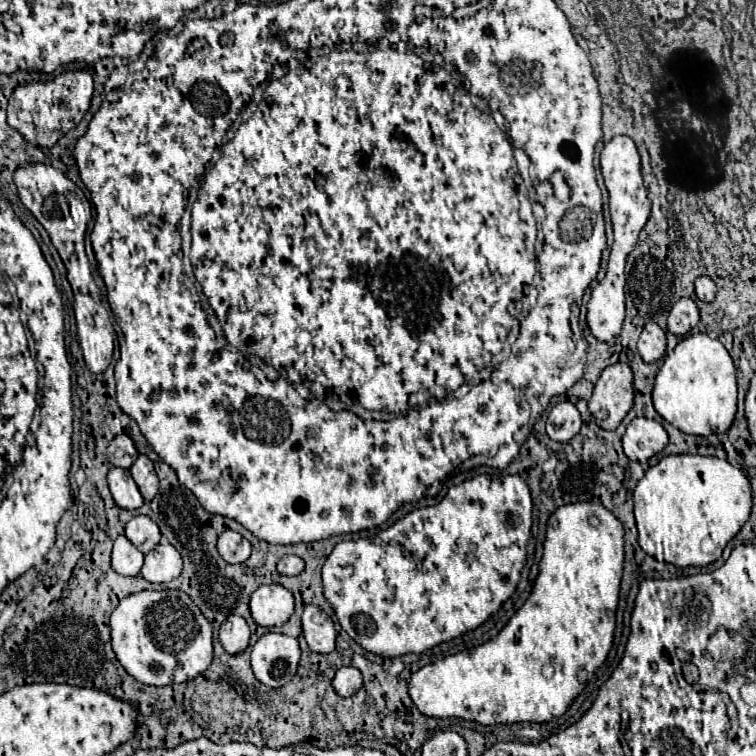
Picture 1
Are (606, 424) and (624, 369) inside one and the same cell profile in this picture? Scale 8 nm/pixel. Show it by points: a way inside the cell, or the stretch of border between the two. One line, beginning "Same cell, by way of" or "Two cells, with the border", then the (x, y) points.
Same cell, by way of (611, 421), (611, 408), (624, 376)

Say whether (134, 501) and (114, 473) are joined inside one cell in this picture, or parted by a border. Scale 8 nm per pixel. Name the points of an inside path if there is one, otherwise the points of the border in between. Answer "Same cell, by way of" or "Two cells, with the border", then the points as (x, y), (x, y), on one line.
Same cell, by way of (131, 503)

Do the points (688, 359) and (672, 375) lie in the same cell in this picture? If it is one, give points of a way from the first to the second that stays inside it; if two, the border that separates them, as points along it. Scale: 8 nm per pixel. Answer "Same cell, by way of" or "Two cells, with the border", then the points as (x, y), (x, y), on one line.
Same cell, by way of (666, 367)

